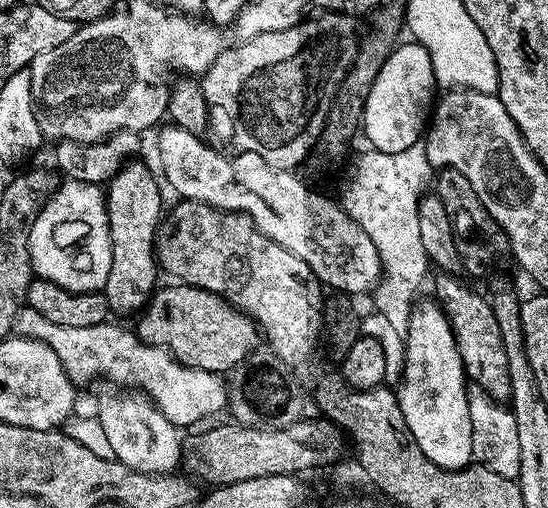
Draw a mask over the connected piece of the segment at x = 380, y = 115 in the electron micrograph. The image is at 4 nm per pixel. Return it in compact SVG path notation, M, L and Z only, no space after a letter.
M409 43L399 44L388 55L384 67L380 67L379 77L370 84L368 95L362 102L362 119L360 122L361 132L366 132L366 137L372 143L375 150L386 153L407 151L408 147L421 142L424 137L424 128L428 123L428 107L436 101L436 82L432 71L432 55L423 45Z

